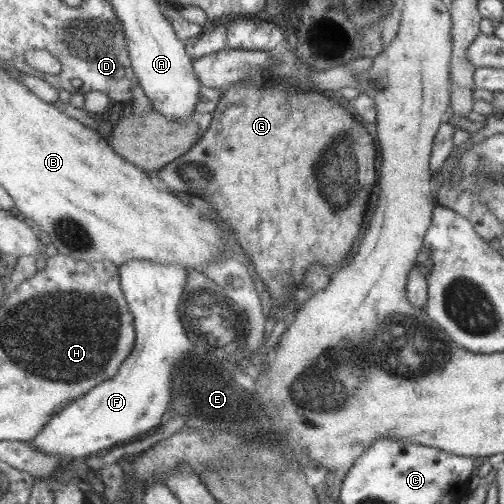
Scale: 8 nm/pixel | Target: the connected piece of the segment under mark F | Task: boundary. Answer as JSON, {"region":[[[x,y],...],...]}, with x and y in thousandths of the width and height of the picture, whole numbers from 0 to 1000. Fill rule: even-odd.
{"region":[[[258,516],[234,528],[240,575],[252,611],[264,625],[266,683],[250,712],[236,724],[232,738],[218,750],[190,762],[169,782],[143,794],[113,817],[81,855],[56,881],[69,895],[101,905],[117,905],[123,919],[139,913],[167,913],[169,907],[200,901],[226,885],[252,877],[272,863],[288,863],[317,845],[331,823],[339,798],[339,734],[347,714],[371,694],[389,688],[383,671],[371,663],[355,635],[353,603],[371,556],[369,536],[355,524],[321,526],[288,516]]]}

